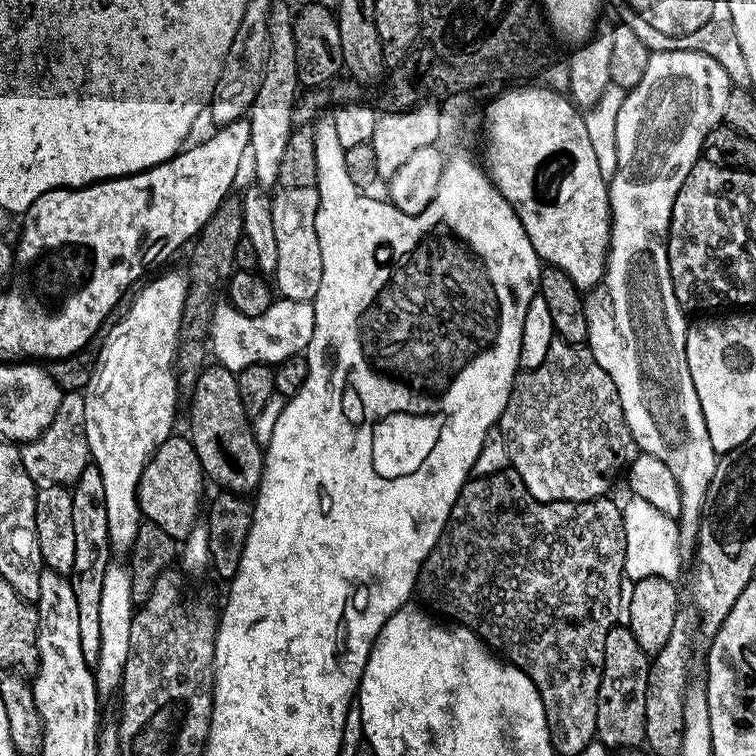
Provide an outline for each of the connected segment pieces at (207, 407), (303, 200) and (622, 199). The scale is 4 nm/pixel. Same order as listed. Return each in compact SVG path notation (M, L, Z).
M219 362L206 367L198 378L190 407L191 414L190 439L205 477L209 481L213 480L217 484L215 487L225 492L255 493L264 473L264 448L256 441L252 420L242 406L236 373L224 368Z
M294 186L280 188L271 197L278 262L274 273L274 288L288 300L315 301L318 286L322 286L322 250L318 250L316 215L320 196L315 188Z
M652 52L650 62L646 62L646 75L638 86L631 89L625 95L622 102L622 110L618 110L618 122L616 123L616 169L610 177L608 185L608 201L612 211L612 233L610 234L610 246L608 247L608 265L604 267L604 279L598 290L584 296L584 313L586 314L586 326L588 327L588 339L586 347L597 359L598 365L602 366L614 380L621 399L622 411L625 415L626 426L632 435L632 444L646 456L658 458L658 462L666 462L670 474L678 482L678 490L682 498L682 510L678 517L680 526L680 543L684 546L692 546L696 543L696 535L700 529L700 511L706 498L706 490L710 486L710 478L714 478L718 453L714 446L710 446L710 434L706 431L706 418L702 418L702 406L698 402L698 390L694 390L694 378L690 378L690 366L686 366L686 334L690 323L689 317L681 308L678 298L674 298L674 282L670 278L670 262L668 261L668 231L672 221L674 210L674 198L678 198L678 190L682 190L682 182L690 174L690 170L701 159L704 151L704 143L710 134L710 130L721 127L726 114L726 98L730 98L734 85L726 70L714 58L710 58L701 52Z

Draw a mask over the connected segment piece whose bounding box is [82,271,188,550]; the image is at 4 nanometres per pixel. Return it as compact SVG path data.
M183 271L180 272L164 272L161 276L156 276L144 289L137 291L133 298L133 304L126 316L112 330L109 337L101 346L101 352L96 359L96 365L92 367L92 377L90 382L82 389L84 398L84 409L86 410L86 442L88 443L88 454L91 463L102 474L102 487L106 489L106 518L108 519L108 539L111 547L131 549L135 542L135 536L138 534L139 526L142 521L140 515L140 503L136 495L138 494L138 482L142 478L142 470L146 466L146 462L150 462L150 458L158 450L158 446L162 446L162 442L166 442L168 436L173 435L174 428L172 423L178 416L176 406L176 378L177 378L177 358L176 349L179 346L179 330L182 326L183 306L186 303L188 278Z

